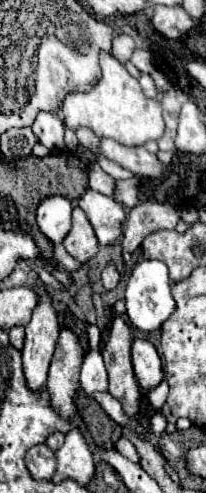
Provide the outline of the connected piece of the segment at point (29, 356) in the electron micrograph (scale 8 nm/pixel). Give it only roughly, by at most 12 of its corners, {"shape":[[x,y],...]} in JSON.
{"shape":[[45,285],[25,327],[23,371],[31,389],[47,381],[59,337],[57,311]]}

